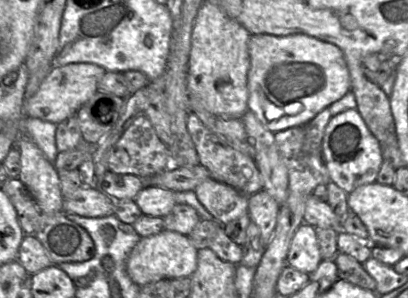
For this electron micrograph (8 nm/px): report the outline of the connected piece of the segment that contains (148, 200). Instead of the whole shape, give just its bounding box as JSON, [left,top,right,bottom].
[134,186,177,218]

